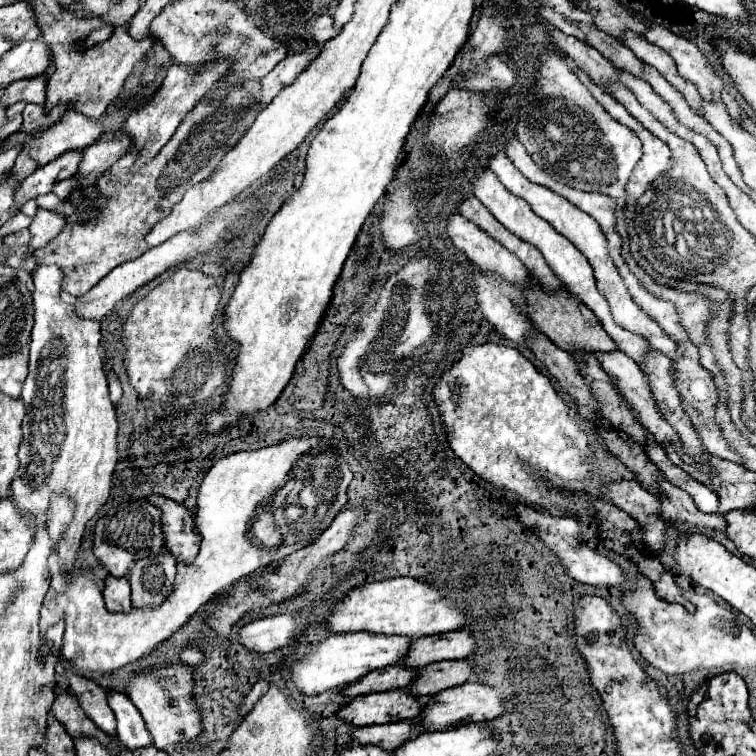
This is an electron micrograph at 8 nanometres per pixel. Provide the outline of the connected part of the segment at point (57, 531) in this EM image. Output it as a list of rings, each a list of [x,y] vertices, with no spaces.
[[[62,493],[50,495],[50,507],[46,511],[46,515],[48,515],[46,527],[48,527],[52,541],[58,541],[60,537],[64,537],[68,525],[72,523],[74,509],[76,509],[74,501],[68,495],[62,495]]]

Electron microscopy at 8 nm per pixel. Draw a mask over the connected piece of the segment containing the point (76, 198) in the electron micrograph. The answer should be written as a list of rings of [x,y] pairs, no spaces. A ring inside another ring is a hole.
[[[96,185],[76,189],[68,199],[58,199],[54,193],[46,193],[36,197],[38,209],[48,209],[66,219],[66,225],[72,223],[88,223],[100,217],[100,207],[104,207],[108,197],[100,195]]]

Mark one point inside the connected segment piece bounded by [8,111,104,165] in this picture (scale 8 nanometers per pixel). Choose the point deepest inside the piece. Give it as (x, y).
(73, 129)

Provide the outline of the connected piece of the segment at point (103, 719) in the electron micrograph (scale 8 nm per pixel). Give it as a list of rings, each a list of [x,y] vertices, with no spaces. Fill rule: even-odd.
[[[66,671],[64,677],[68,679],[68,685],[72,691],[80,691],[80,705],[84,713],[108,735],[116,735],[116,717],[106,701],[106,691],[98,687],[96,683],[88,681],[86,677],[80,677],[76,673]]]

